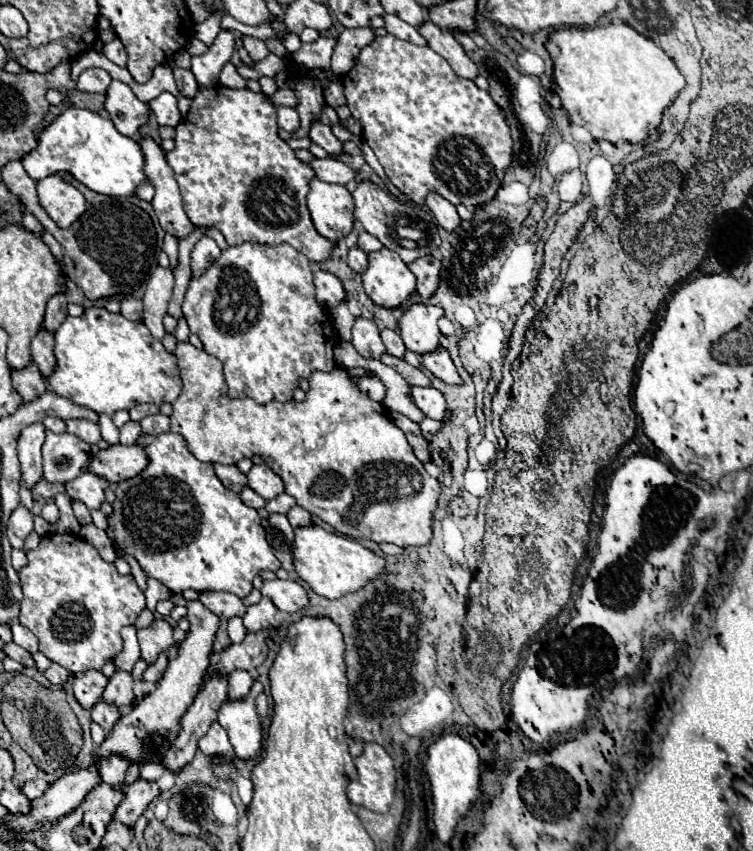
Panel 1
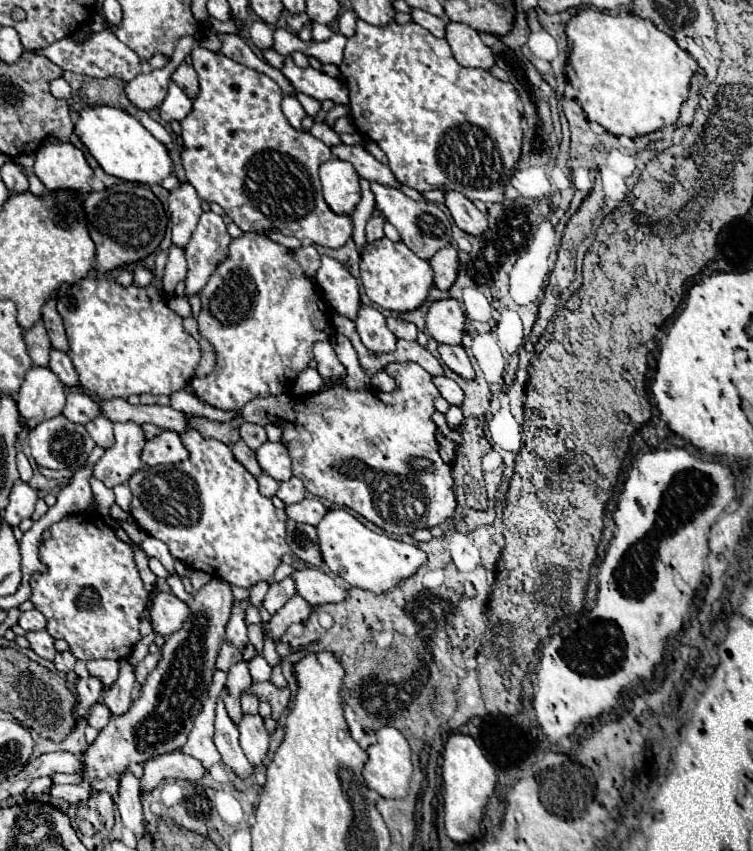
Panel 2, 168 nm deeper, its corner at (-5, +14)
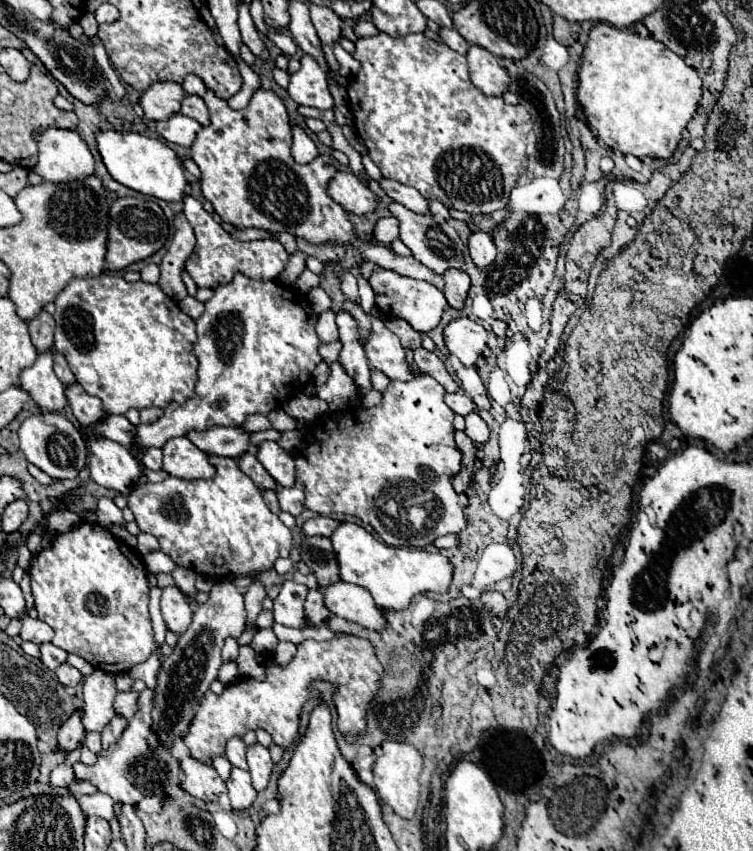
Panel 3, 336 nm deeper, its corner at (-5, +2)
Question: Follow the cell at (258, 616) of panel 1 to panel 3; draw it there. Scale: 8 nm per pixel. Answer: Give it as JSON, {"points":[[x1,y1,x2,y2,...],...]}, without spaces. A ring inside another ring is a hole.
{"points":[[283,581,281,591,279,591,277,599,273,601,275,623,281,623,285,627,297,627,297,629,307,627,307,621,303,615,305,595,307,595,305,585,299,585,293,581]]}

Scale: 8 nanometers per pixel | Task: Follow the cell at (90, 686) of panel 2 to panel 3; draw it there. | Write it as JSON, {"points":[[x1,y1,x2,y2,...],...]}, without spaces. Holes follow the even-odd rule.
{"points":[[75,709,73,715,61,725,59,733,59,749,61,751,73,751,83,739,85,739,85,727,83,727,83,711]]}

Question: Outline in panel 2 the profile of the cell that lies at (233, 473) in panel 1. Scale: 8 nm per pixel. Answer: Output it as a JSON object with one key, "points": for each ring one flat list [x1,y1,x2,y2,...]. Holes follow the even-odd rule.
{"points":[[239,439,233,447,231,447,231,451,233,451,233,455,235,455,235,459,251,473,251,475,255,475,255,477,259,477,261,473,263,473,263,469,259,467,259,463,257,463,257,459,255,459,255,451,253,449,249,449,247,445,245,445,245,441,243,439]]}

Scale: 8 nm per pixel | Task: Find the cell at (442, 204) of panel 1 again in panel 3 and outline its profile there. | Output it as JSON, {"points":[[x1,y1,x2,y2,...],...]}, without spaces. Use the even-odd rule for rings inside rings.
{"points":[[477,229,469,235,467,247,469,247,471,259,475,261,477,267,489,267,495,261,495,245,493,245,491,235]]}

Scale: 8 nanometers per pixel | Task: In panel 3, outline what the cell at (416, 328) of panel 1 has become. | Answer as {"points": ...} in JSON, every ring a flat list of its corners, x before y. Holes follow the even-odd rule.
{"points":[[467,317,453,319,443,329,443,341,451,355,459,357,465,367,475,367,475,361,481,357,487,347,487,331]]}

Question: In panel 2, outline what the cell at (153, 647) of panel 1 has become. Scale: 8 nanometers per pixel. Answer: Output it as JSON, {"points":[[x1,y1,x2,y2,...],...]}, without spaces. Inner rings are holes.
{"points":[[161,591,153,599,151,617,153,617,155,633,161,633,165,637,175,633,177,629,181,629,187,615,189,615,189,607,179,597,175,597,173,593]]}

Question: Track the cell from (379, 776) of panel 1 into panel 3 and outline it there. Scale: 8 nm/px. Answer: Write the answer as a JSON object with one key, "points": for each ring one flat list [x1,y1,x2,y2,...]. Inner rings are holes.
{"points":[[385,741,381,745,381,755,377,757,373,765,373,783,381,801,389,805,399,817,411,819,415,815,415,807,419,799,417,777,421,773,421,767,423,767,423,759,417,753,417,749,413,749,411,745,401,743,401,741]]}

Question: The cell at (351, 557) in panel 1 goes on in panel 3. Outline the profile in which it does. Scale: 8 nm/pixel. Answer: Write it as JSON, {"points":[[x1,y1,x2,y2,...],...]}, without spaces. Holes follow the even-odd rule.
{"points":[[341,523,329,539,337,555,341,581,367,589,373,595,375,605,379,609,403,611,409,607,413,595,425,591,445,593,451,585,453,565,439,553,385,545,357,523]]}

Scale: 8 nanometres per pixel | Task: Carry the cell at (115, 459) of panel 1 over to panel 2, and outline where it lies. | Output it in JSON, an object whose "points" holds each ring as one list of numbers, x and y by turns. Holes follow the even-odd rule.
{"points":[[163,431,159,437,145,443,141,461,147,465,167,465,167,463,179,463,189,457,189,451,181,443,179,433]]}

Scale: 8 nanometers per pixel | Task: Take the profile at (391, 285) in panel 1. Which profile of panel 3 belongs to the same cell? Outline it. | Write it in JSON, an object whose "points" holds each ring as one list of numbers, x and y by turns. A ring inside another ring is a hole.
{"points":[[387,269,373,271,369,277,369,285,375,293,375,307,379,309,379,313,383,313,385,317,405,319,419,333,425,333,425,331,431,331,433,327,437,327,441,321,441,313,447,307,443,293,433,283,403,277,393,271,387,271]]}

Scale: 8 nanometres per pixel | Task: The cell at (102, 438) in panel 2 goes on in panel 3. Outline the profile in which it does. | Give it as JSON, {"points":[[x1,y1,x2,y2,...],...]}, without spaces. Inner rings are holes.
{"points":[[91,439,89,445,89,473,91,479,107,489,129,493,133,481,143,473,143,465,129,455,129,451,109,439]]}

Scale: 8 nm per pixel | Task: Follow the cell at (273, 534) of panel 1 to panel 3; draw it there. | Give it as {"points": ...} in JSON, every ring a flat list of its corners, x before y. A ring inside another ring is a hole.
{"points":[[305,537,301,541,301,561,317,575,319,587,339,581,337,557,327,537]]}

